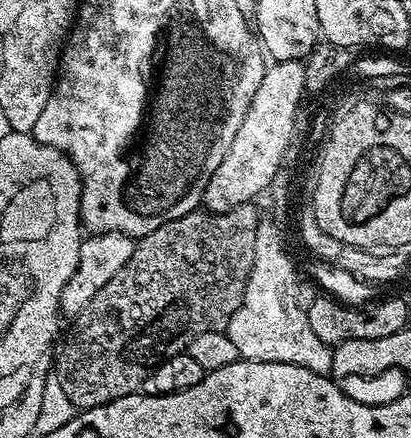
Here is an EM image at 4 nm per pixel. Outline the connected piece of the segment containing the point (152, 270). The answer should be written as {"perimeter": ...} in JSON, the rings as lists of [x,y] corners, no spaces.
{"perimeter":[[[256,202],[244,203],[218,215],[198,209],[175,221],[167,221],[136,240],[130,260],[79,312],[74,322],[77,324],[64,332],[56,348],[55,372],[72,405],[88,409],[107,405],[119,397],[136,395],[163,360],[188,352],[191,341],[202,333],[228,328],[231,317],[245,300],[245,286],[253,268],[259,228],[263,223],[257,216],[257,206]]]}

